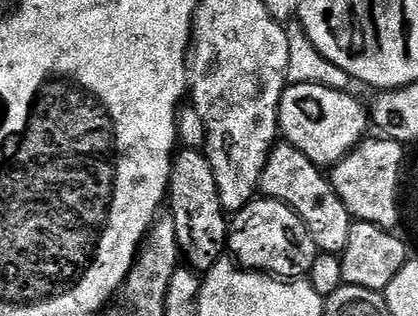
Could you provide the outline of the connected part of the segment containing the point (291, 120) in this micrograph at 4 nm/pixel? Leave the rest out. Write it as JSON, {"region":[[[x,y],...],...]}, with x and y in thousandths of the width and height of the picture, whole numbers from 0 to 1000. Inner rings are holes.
{"region":[[[694,266],[679,285],[675,332],[665,351],[672,440],[708,462],[708,475],[737,487],[737,500],[746,500],[756,522],[811,519],[878,427],[878,332],[866,332],[852,307],[835,304],[837,297],[813,278],[763,266]]]}

